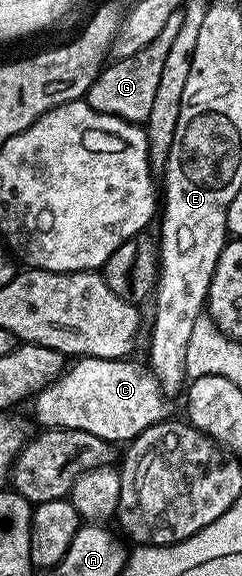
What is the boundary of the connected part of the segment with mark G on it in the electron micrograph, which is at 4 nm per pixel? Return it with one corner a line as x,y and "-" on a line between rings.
175,16
164,24
164,32
148,44
140,52
127,58
111,61
98,75
98,79
87,88
84,100
92,109
101,114
116,116
125,122
145,124
148,112
152,112
152,100
156,97
156,87
160,80
164,60
168,57
168,48
172,48
172,40
176,40
176,32
180,32
181,17

